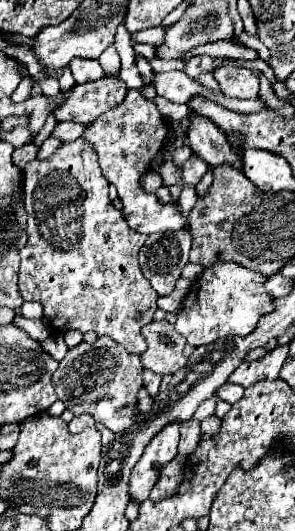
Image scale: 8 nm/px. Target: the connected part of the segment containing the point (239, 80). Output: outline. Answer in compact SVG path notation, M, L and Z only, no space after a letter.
M222 66L214 70L214 80L226 96L258 98L258 76L244 66Z

